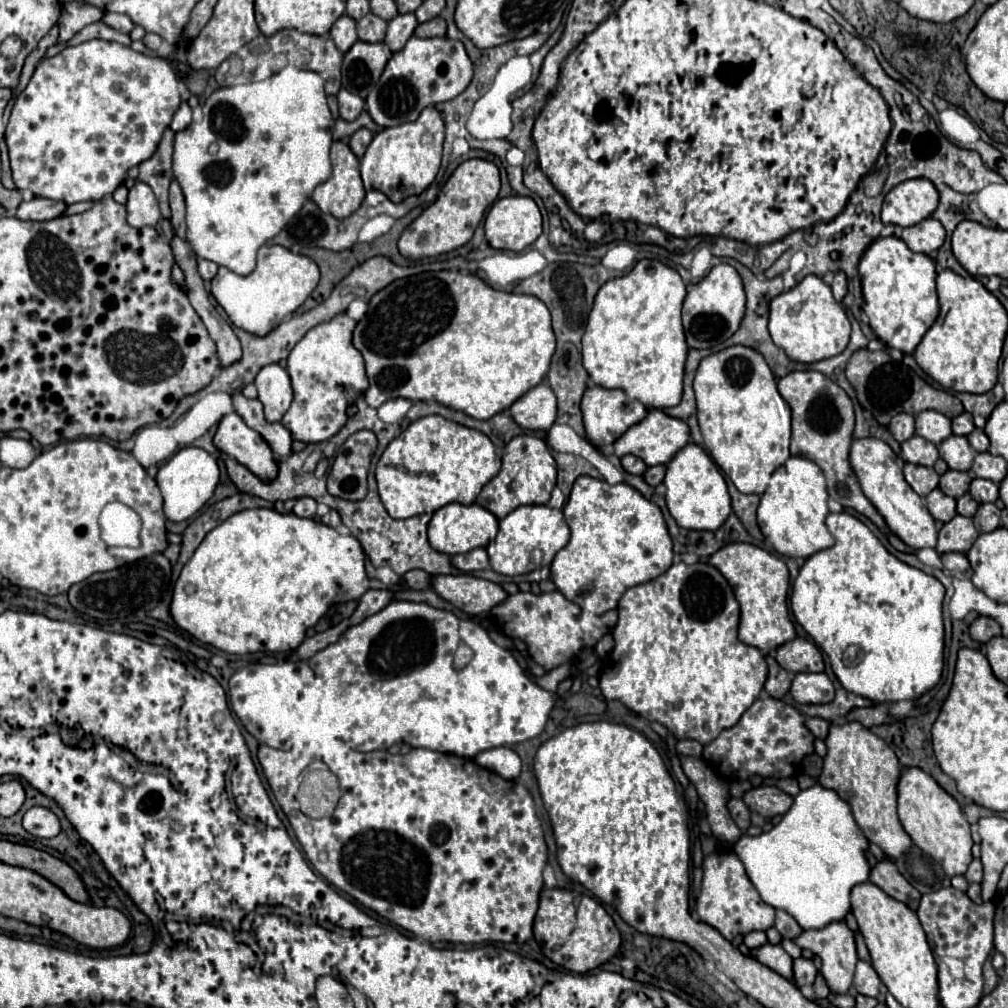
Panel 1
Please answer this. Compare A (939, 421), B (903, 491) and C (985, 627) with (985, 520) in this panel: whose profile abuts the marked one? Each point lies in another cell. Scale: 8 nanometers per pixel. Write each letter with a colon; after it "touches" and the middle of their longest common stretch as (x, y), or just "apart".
A: apart
B: apart
C: apart

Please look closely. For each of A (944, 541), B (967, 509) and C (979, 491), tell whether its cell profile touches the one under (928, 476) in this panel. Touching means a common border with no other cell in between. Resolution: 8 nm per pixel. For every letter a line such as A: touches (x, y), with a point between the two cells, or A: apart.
A: apart
B: apart
C: apart

